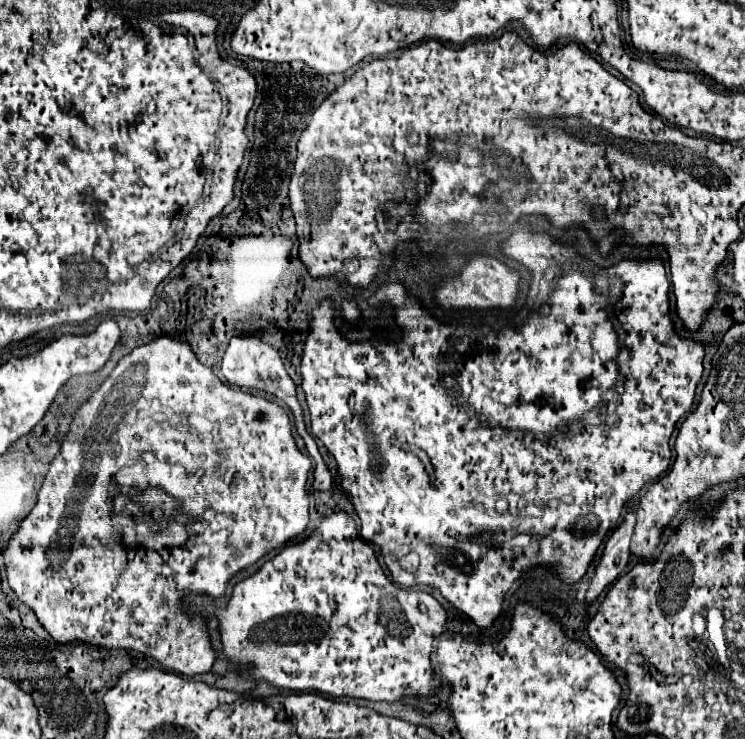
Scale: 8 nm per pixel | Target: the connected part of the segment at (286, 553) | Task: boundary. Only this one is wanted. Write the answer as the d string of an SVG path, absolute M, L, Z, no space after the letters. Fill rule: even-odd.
M339 511L333 513L331 517L325 517L321 521L321 525L301 543L289 545L285 547L281 553L277 553L273 559L265 561L263 567L253 573L251 577L247 577L245 581L235 585L235 593L229 599L229 607L227 609L217 609L217 619L219 619L219 631L221 631L221 641L223 641L223 651L229 659L233 659L235 663L241 665L241 671L245 677L255 677L255 679L263 679L275 687L283 687L283 689L297 689L297 691L323 691L329 693L331 697L341 697L341 695L351 695L351 697L363 697L363 699L371 699L371 701L397 701L403 699L405 695L423 695L429 697L435 691L435 681L433 681L433 669L431 669L431 645L433 639L437 635L441 635L445 631L445 621L447 621L447 613L445 609L437 603L437 599L425 591L411 591L411 589L401 589L399 585L395 585L391 579L387 579L373 547L357 533L355 529L355 521ZM247 665L253 665L251 669L247 669Z

